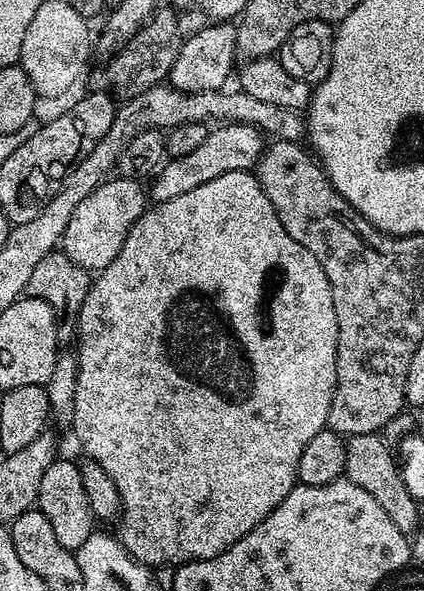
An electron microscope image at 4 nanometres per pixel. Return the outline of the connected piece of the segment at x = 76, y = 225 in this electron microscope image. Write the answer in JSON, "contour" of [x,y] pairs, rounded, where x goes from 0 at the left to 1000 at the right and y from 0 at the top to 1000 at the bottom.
{"contour":[[[285,299],[252,301],[250,308],[233,310],[179,354],[170,354],[170,367],[160,372],[160,387],[151,387],[142,421],[179,448],[203,459],[229,462],[241,459],[264,442],[274,442],[274,428],[292,415],[292,401],[321,381],[321,374],[349,355],[349,323],[328,305],[292,303]]]}

